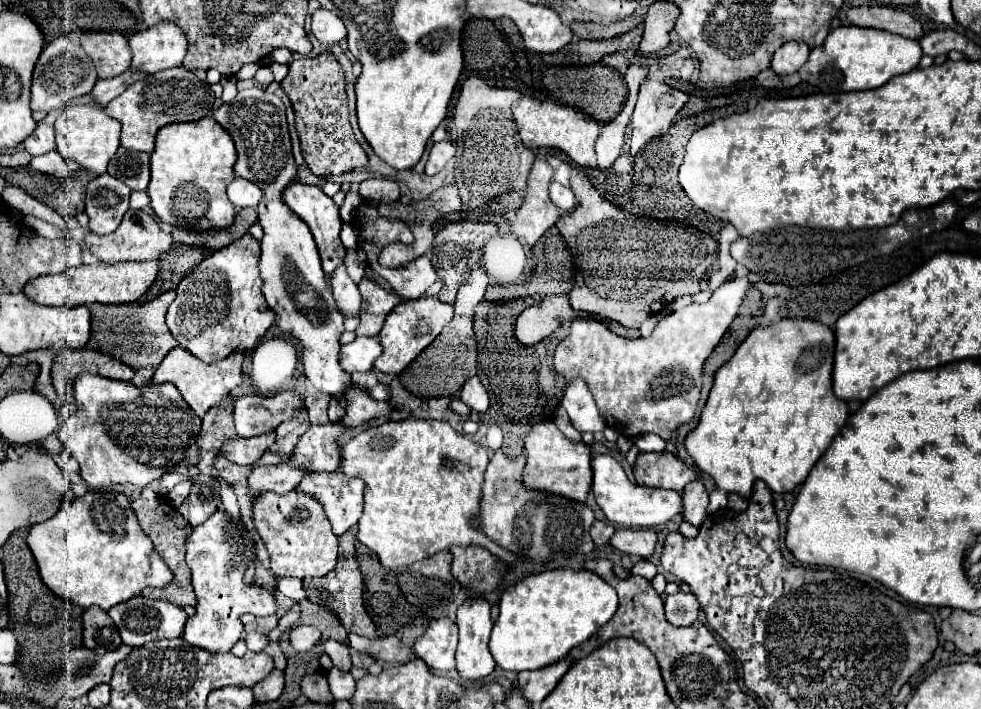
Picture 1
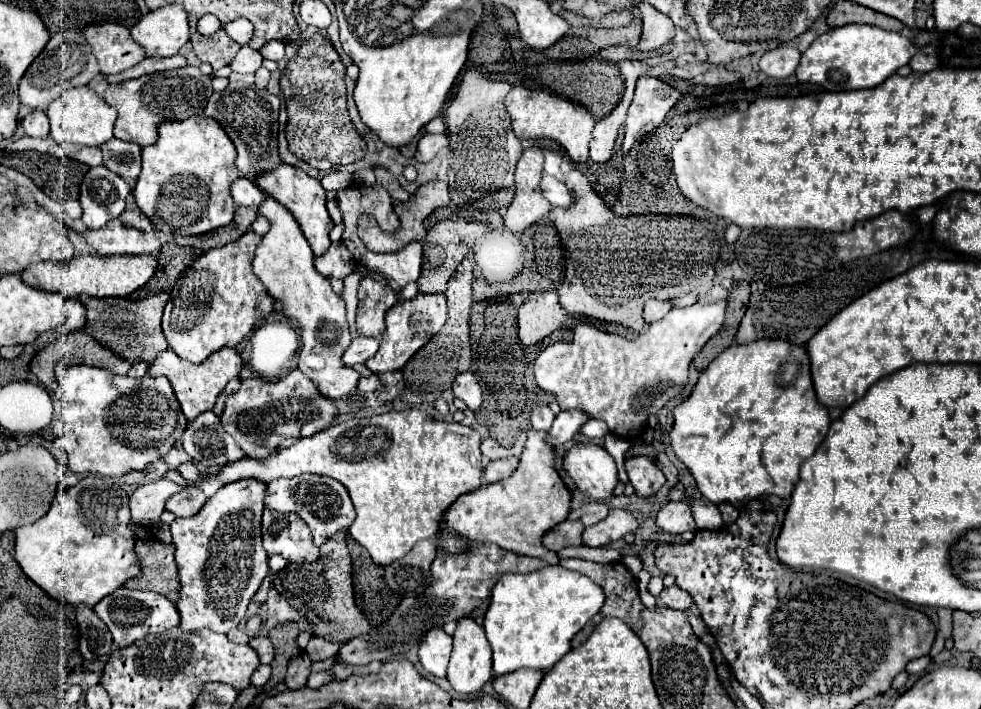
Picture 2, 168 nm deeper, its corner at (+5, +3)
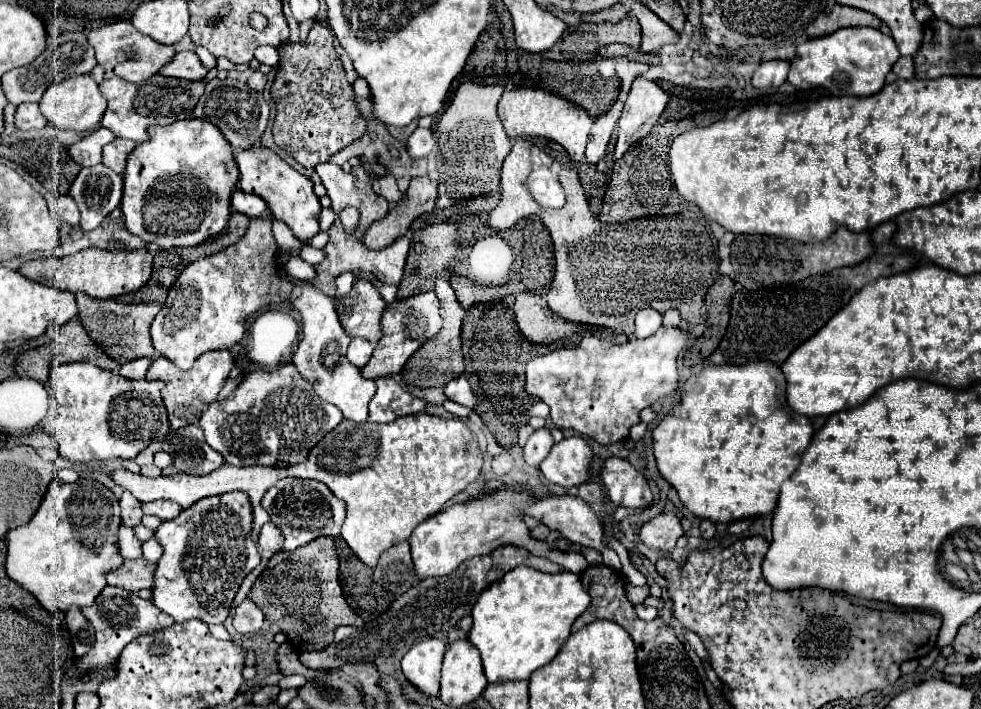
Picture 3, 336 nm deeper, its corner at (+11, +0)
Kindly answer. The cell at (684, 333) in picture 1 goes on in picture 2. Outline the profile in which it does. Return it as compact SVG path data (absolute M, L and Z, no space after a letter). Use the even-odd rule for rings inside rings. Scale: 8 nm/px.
M727 299L671 309L633 341L599 331L589 323L579 323L571 341L557 341L539 353L533 367L535 381L543 391L557 397L563 411L583 409L591 417L605 421L613 435L621 439L637 437L645 431L649 413L659 415L671 399L683 393L689 363L721 329L725 307Z

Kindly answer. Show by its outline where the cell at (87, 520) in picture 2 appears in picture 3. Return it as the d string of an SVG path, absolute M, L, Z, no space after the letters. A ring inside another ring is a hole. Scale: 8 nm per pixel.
M79 478L73 484L53 480L31 522L7 532L7 576L31 592L51 612L67 612L73 604L85 608L93 604L101 588L105 588L105 572L119 568L123 562L117 552L115 536L109 536L119 530L119 524L119 500L101 482L91 478Z

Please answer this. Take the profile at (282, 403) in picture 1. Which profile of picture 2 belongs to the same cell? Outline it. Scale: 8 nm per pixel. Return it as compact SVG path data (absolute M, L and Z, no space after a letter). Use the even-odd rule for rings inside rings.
M293 369L275 383L263 381L259 377L245 379L239 391L229 393L221 423L223 429L235 437L247 457L261 459L271 455L271 451L275 451L289 435L309 437L327 429L335 419L335 413L335 405L323 397L299 369Z

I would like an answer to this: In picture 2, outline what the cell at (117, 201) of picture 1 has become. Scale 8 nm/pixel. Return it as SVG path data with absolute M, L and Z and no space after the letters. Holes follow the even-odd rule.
M103 165L87 171L81 183L81 207L87 229L101 229L107 221L119 217L125 211L125 197L131 193L131 185L117 173L111 173Z

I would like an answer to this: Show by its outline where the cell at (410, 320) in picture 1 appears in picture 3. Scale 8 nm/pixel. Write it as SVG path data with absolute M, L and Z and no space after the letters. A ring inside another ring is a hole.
M423 292L423 294L409 296L405 300L395 300L383 312L381 328L383 328L383 338L377 342L371 360L361 368L363 376L369 380L399 374L403 370L405 362L409 360L409 356L441 330L439 300L437 300L435 292Z

